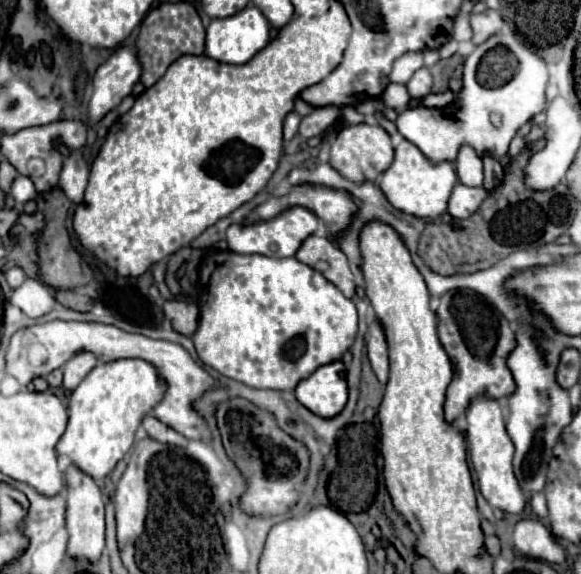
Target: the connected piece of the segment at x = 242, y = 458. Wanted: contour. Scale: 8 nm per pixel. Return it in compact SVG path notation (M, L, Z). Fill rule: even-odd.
M233 398L229 402L219 404L217 426L221 430L223 446L229 458L239 466L239 470L247 478L247 490L241 498L241 508L249 514L259 516L285 514L289 506L293 506L299 498L295 492L295 484L307 478L307 448L291 436L287 436L283 430L279 430L275 418L269 412L255 408L251 402L243 398ZM289 446L293 446L295 452L289 452Z

